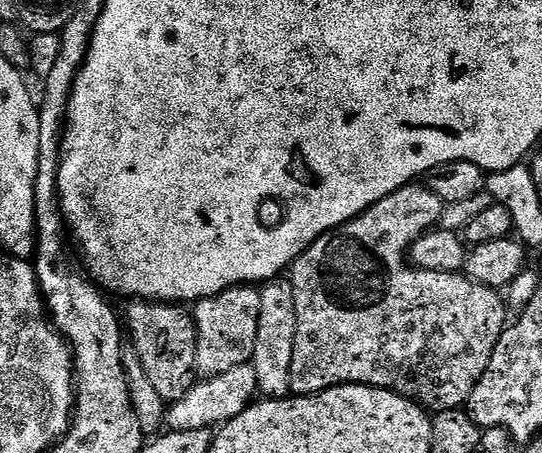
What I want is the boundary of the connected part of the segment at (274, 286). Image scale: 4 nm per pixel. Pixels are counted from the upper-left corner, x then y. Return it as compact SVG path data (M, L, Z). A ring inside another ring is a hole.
M288 279L267 281L260 289L260 327L256 331L256 351L252 362L256 371L258 393L266 399L291 396L292 347L296 347L296 298L292 296L292 283Z

